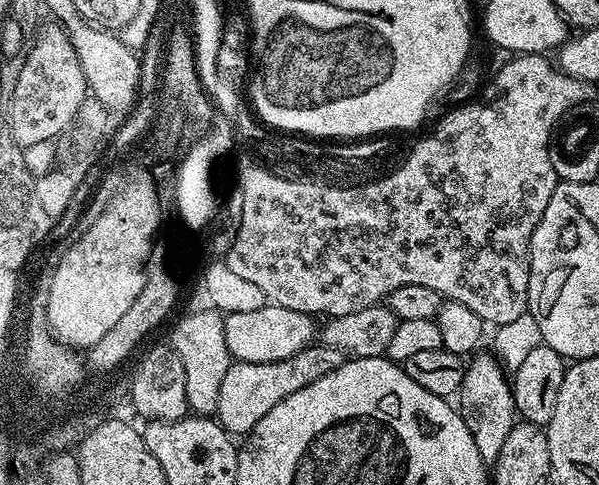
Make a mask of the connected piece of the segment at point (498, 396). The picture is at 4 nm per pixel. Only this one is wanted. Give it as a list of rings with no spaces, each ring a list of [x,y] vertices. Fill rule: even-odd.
[[[492,352],[480,353],[472,358],[473,362],[470,360],[466,364],[463,383],[455,401],[459,406],[463,423],[467,423],[467,431],[471,431],[471,439],[475,439],[479,455],[485,460],[486,466],[491,467],[502,450],[503,439],[507,439],[507,435],[513,429],[518,411],[513,402],[513,386],[501,362]]]

